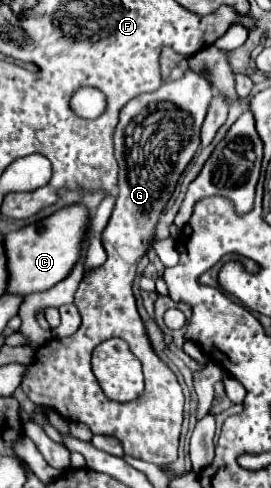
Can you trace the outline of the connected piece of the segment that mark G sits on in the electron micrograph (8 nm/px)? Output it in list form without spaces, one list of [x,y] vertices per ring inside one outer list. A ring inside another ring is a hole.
[[[187,69],[187,73],[177,79],[163,83],[153,95],[139,95],[131,99],[121,111],[119,111],[119,123],[113,133],[113,143],[115,143],[115,159],[119,163],[119,195],[115,201],[115,209],[111,213],[111,219],[103,231],[103,247],[107,251],[107,261],[97,267],[89,269],[75,293],[75,307],[81,311],[81,327],[65,339],[51,339],[47,345],[39,347],[35,351],[35,363],[29,367],[25,373],[21,387],[27,393],[27,397],[37,403],[37,405],[47,405],[55,409],[63,419],[67,421],[81,421],[87,423],[93,433],[99,435],[113,435],[121,441],[123,449],[127,455],[149,461],[149,463],[173,463],[177,461],[177,449],[179,449],[179,437],[183,423],[184,395],[181,387],[177,383],[177,377],[173,371],[153,353],[143,323],[139,319],[137,307],[135,307],[135,297],[131,291],[133,279],[135,279],[135,267],[139,259],[148,252],[148,245],[155,250],[157,257],[165,267],[173,267],[179,261],[179,251],[175,249],[175,241],[167,239],[153,240],[149,242],[149,237],[155,231],[159,213],[163,211],[165,203],[169,201],[179,175],[195,155],[201,137],[199,129],[205,119],[209,101],[213,97],[213,87],[205,75],[199,75],[193,69]],[[111,337],[121,337],[127,341],[131,347],[133,355],[143,363],[143,374],[145,378],[145,393],[137,401],[127,401],[127,403],[115,403],[105,397],[101,391],[95,375],[91,373],[91,353],[97,347],[97,343],[111,339]]]

